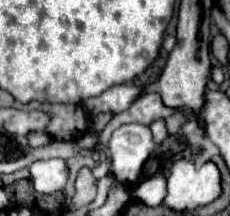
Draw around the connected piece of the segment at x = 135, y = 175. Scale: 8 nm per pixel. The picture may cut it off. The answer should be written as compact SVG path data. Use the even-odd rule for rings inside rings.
M125 124L113 132L107 148L113 156L115 178L123 184L137 184L145 160L155 150L155 142L149 126Z

